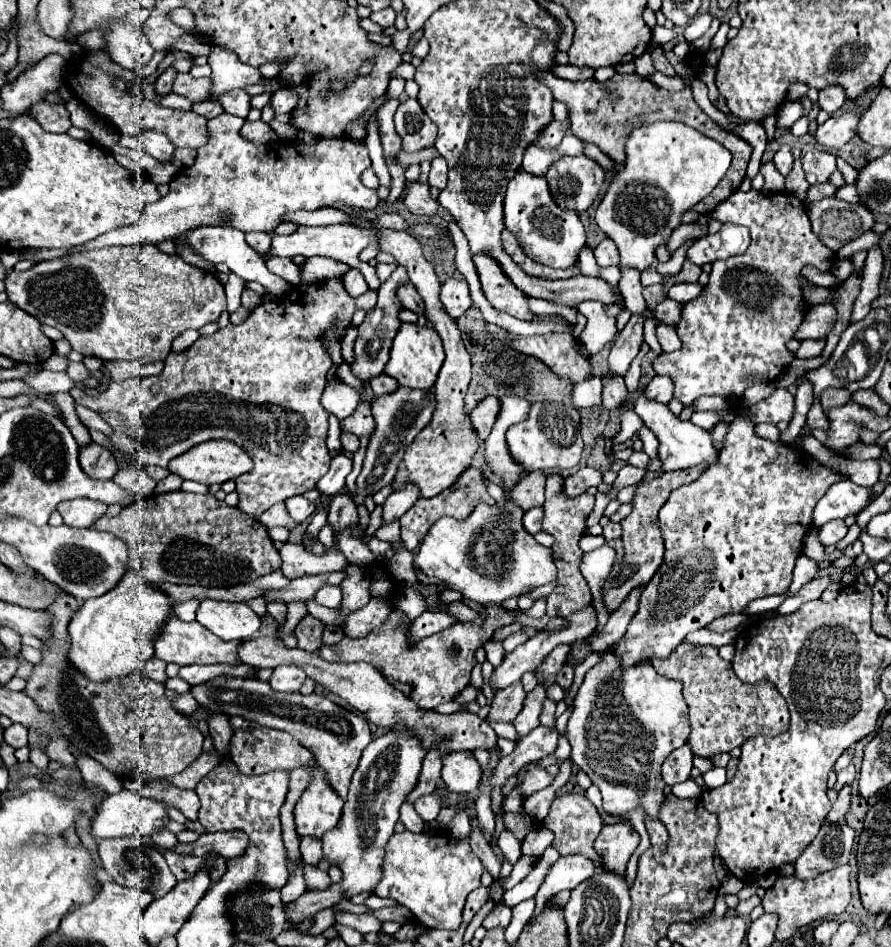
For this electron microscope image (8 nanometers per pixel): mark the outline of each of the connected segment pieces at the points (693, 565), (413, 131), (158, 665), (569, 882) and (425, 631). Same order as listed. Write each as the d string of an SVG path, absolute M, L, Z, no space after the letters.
M736 416L728 426L720 450L720 464L708 468L700 480L676 488L660 508L658 518L666 544L664 564L646 584L638 614L632 618L622 640L612 648L620 660L620 668L632 668L652 658L668 658L684 642L688 632L700 630L720 616L742 612L750 600L786 592L802 548L802 528L810 528L816 502L840 478L838 472L820 466L801 449L758 438L752 420L748 416Z
M408 98L396 110L396 132L402 136L402 148L416 152L432 146L436 138L436 126L430 122L418 100Z
M150 658L150 660L144 664L142 672L144 672L148 678L156 680L156 682L164 682L164 680L166 680L166 664L164 664L162 660Z
M562 856L558 862L550 868L544 884L540 886L535 896L536 907L534 915L544 910L544 904L560 890L572 890L578 886L584 878L590 878L594 874L596 864L584 856Z
M426 610L412 622L412 626L408 630L408 636L410 636L410 640L420 640L424 636L442 632L456 622L458 620L448 612L430 612L430 610Z

